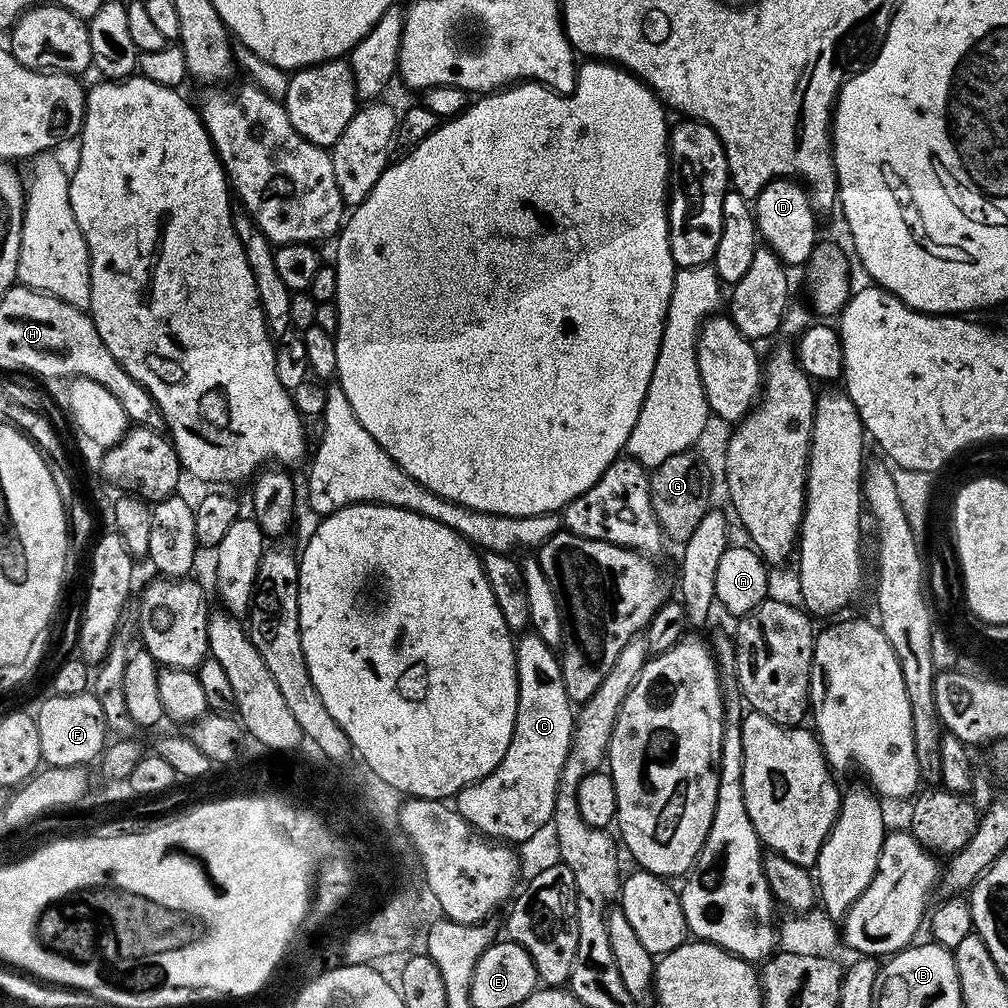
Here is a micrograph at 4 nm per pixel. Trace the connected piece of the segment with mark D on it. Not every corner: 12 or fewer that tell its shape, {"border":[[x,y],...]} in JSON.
{"border":[[795,178],[754,197],[759,239],[785,266],[807,265],[818,213]]}

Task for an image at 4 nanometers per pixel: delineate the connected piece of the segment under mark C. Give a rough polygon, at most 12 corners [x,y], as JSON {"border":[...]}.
{"border":[[516,640],[516,725],[454,797],[519,846],[551,821],[574,727],[559,655]]}

